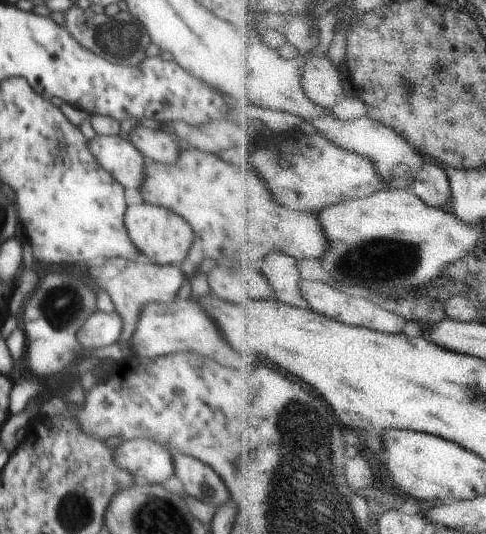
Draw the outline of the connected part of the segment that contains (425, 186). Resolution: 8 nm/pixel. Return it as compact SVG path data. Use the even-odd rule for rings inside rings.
M427 160L423 165L413 187L427 205L445 207L444 205L452 201L454 191L448 169L446 165L434 160Z

